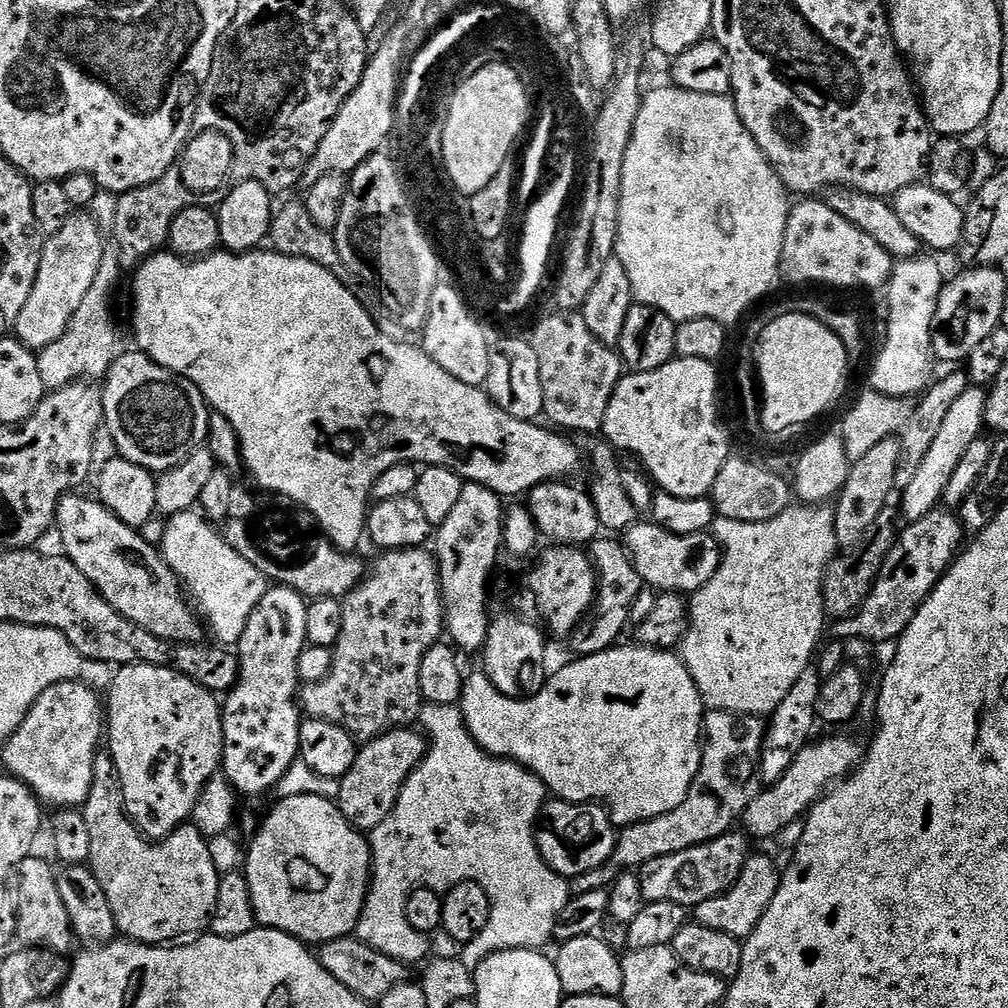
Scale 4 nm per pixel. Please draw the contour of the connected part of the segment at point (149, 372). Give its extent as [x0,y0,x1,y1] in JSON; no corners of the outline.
[102,350,210,474]

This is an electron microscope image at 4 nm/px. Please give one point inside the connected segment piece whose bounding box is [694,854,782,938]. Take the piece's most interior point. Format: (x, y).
(737, 911)

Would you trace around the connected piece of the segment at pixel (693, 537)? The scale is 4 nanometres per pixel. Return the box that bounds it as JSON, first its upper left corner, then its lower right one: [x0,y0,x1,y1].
[626,522,722,593]

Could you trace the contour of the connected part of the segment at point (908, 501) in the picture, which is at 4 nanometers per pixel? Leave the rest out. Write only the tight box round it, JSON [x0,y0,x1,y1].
[898,386,988,522]

